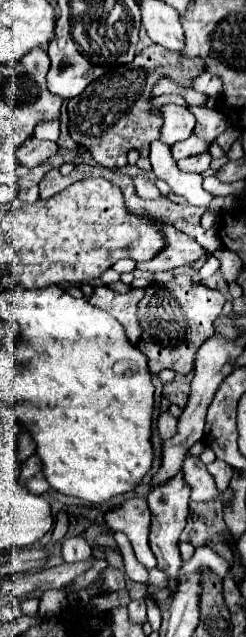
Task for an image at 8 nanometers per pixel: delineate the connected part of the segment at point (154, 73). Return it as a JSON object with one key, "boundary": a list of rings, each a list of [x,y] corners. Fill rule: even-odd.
{"boundary":[[[152,44],[136,54],[132,64],[112,68],[104,76],[100,76],[96,82],[88,84],[84,94],[80,98],[68,100],[68,116],[70,116],[70,134],[78,144],[86,146],[86,126],[104,126],[110,128],[110,134],[98,136],[96,142],[90,144],[88,140],[88,152],[94,154],[94,158],[102,166],[110,168],[122,168],[126,166],[126,154],[131,149],[139,148],[141,157],[148,157],[150,144],[159,139],[162,116],[158,110],[150,104],[152,100],[152,86],[162,78],[172,78],[176,84],[190,88],[192,80],[206,70],[202,58],[184,58],[176,52],[164,50],[158,44]]]}

